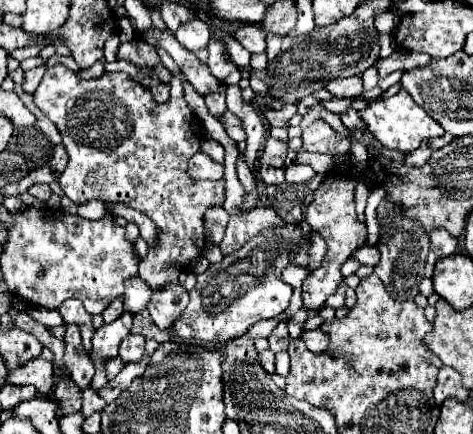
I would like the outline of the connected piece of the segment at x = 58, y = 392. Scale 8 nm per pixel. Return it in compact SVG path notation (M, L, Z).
M58 376L56 388L54 388L54 398L60 404L60 416L76 414L82 408L82 390L68 378L68 376Z

